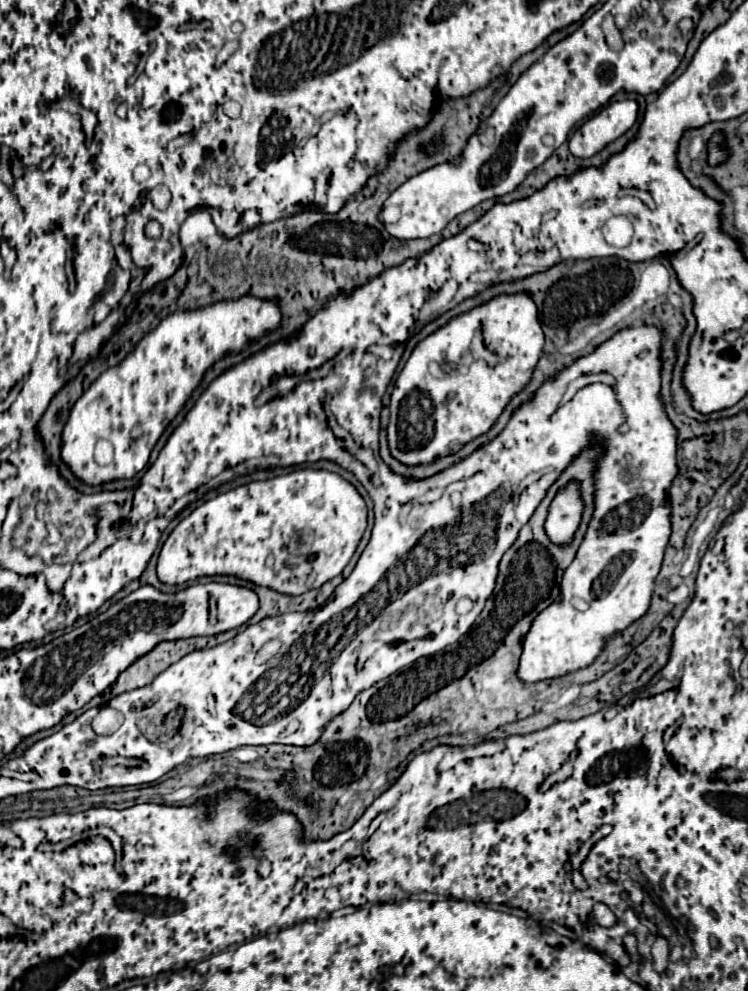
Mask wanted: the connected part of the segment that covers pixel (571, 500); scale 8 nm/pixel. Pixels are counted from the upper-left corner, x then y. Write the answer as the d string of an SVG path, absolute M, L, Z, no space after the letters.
M571 482L551 502L549 516L545 522L545 532L551 538L551 542L555 542L555 544L571 542L571 538L579 526L581 508L583 508L583 504L579 500L579 486L575 482Z

